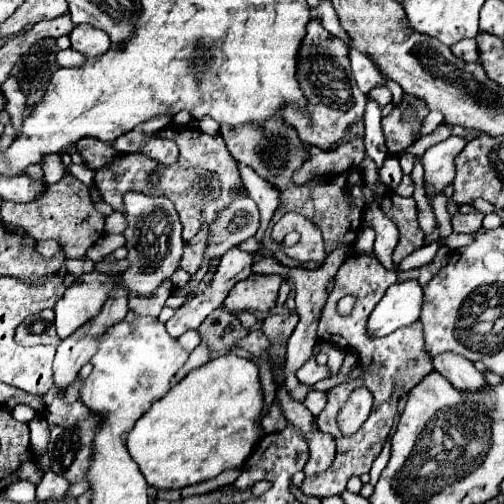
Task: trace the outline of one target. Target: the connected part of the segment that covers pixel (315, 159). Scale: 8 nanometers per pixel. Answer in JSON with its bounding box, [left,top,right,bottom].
[292,137,365,185]

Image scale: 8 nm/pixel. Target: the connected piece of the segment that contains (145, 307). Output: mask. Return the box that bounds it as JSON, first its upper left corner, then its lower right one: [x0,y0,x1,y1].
[129,279,173,317]

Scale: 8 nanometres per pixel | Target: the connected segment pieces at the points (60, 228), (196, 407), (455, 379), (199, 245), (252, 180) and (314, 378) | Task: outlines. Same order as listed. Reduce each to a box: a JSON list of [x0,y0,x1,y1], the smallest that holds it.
[[1,173,105,259],[127,355,263,489],[433,353,485,391],[180,225,208,277],[237,163,281,243],[296,339,329,386]]

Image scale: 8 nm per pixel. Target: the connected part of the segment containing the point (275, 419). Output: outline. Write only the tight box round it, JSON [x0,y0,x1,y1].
[261,403,287,433]

